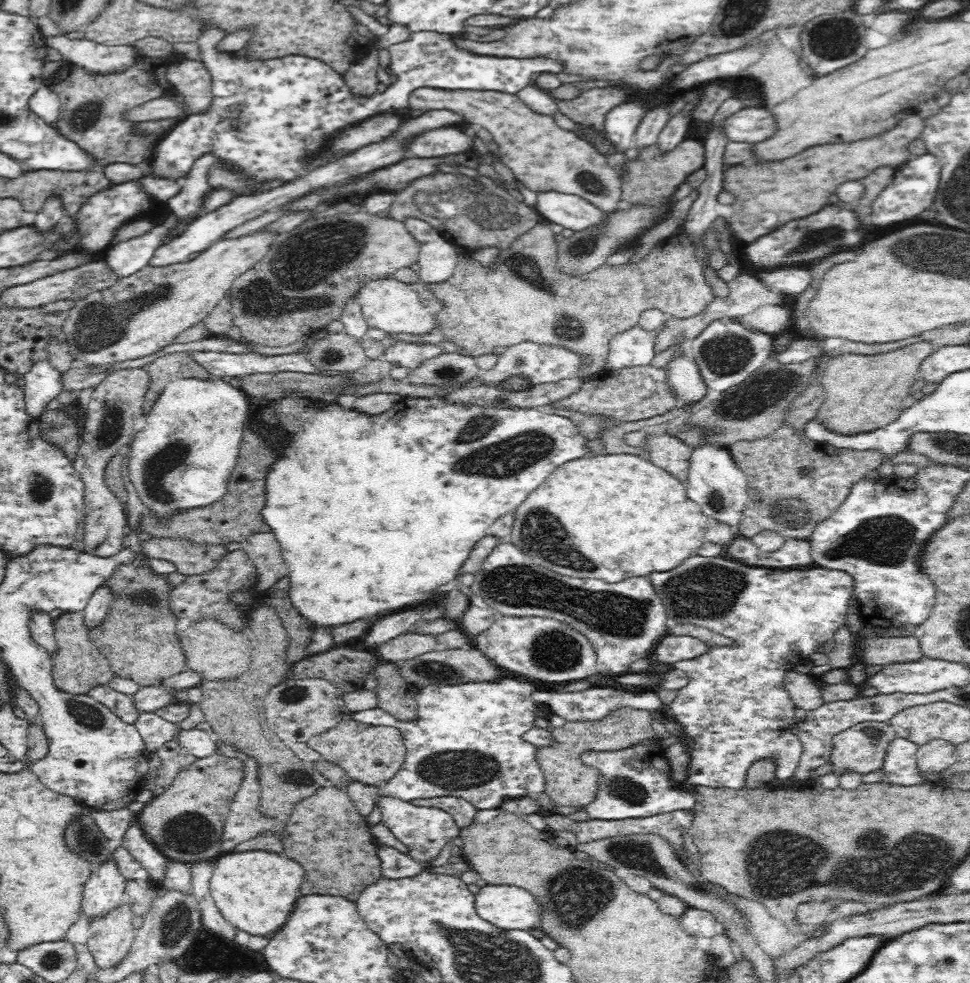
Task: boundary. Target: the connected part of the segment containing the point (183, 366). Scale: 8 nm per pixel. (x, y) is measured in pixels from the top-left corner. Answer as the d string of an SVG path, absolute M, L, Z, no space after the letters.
M186 353L165 354L144 365L142 369L146 371L149 382L142 400L144 404L152 404L167 382L185 378L212 379L206 370L190 361Z

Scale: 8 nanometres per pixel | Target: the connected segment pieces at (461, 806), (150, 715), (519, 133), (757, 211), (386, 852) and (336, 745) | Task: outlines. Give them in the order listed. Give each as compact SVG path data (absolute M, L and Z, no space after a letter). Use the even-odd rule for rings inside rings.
M439 796L434 798L417 798L411 800L416 806L423 806L428 808L439 808L450 816L458 824L458 827L466 827L474 823L474 817L477 813L477 808L470 804L464 798L455 796Z
M140 711L135 726L148 751L156 751L174 736L175 726L157 716L155 712Z
M420 88L412 90L408 96L408 108L412 110L454 110L464 114L466 122L478 124L486 128L492 134L494 144L498 146L495 150L497 158L504 166L510 167L512 174L518 181L522 181L530 190L558 190L560 192L574 193L581 198L605 212L617 210L620 206L620 181L617 180L616 172L608 164L607 157L598 154L592 145L584 141L572 132L562 130L550 116L542 116L532 112L516 96L500 91L472 91L472 92L450 92L435 88Z
M915 113L901 115L892 127L876 131L854 142L834 142L812 146L802 154L770 164L738 164L723 172L722 187L736 195L732 204L732 216L726 225L732 226L734 237L748 242L770 234L774 228L793 219L816 214L828 204L828 198L837 186L848 181L860 181L880 167L897 170L914 158L906 149L906 144L920 136L922 118ZM764 211L777 216L774 226L762 226L759 219Z
M381 845L379 848L381 860L381 874L390 879L406 878L414 876L422 871L426 865L409 854L401 853L395 848Z
M341 720L334 728L324 730L310 738L307 743L309 748L316 750L321 756L322 760L336 764L346 774L353 779L367 785L383 785L386 784L393 776L400 770L405 758L405 745L403 734L398 726L388 727L379 725L368 725L365 723L356 722L354 720Z

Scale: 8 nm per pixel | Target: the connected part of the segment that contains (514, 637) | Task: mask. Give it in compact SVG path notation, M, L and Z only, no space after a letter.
M500 615L492 624L474 635L472 647L480 652L501 670L522 674L526 678L544 683L577 682L597 674L596 654L592 643L576 627L556 618L542 616L504 616Z

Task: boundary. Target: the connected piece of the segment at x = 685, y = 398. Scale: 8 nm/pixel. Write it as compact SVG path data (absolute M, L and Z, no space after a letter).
M688 353L673 360L668 367L671 372L669 374L671 385L679 391L679 398L683 404L698 401L707 393L706 385L698 375L698 369L690 360Z

